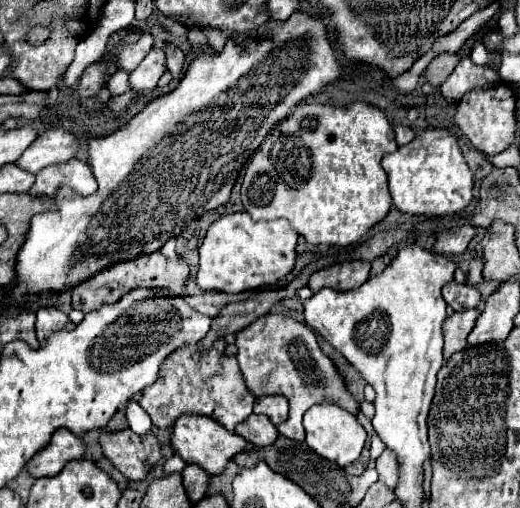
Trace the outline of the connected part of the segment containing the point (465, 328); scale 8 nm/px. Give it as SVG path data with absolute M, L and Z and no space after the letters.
M466 309L444 321L444 359L450 359L454 353L466 349L466 337L470 335L478 315L478 309Z

